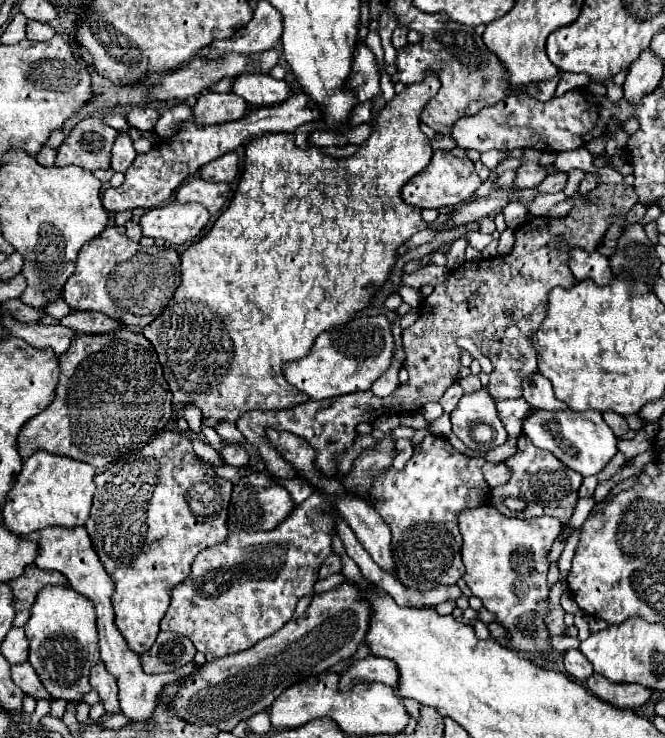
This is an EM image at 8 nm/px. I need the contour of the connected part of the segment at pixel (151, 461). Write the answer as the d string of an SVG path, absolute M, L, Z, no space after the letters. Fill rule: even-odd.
M165 431L149 441L139 453L121 457L121 461L115 461L109 469L95 475L95 485L93 507L85 527L101 563L115 581L115 593L111 597L115 623L127 645L137 653L145 653L157 639L159 621L171 603L173 587L189 577L195 555L209 545L217 545L217 541L225 541L229 535L227 507L233 483L227 479L215 479L211 465L195 455L187 435ZM155 483L159 483L159 489L153 489Z

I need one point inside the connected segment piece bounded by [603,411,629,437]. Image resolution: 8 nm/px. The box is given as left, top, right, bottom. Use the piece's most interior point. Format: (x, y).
(618, 424)

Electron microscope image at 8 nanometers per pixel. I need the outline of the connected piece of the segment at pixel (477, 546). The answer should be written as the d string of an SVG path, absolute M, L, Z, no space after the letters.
M481 505L475 509L465 509L459 515L459 531L463 535L463 563L465 563L465 583L475 597L483 601L483 607L495 615L495 621L507 631L507 641L515 651L529 653L533 657L547 657L551 647L549 629L545 629L545 617L549 615L549 591L547 581L549 571L549 547L555 537L563 531L561 521L553 517L505 517L493 505Z

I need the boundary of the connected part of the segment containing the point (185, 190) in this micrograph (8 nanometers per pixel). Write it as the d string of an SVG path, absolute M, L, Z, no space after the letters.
M191 177L187 183L183 183L177 193L175 199L179 203L201 203L207 207L209 213L217 213L223 209L227 195L229 195L229 183L213 183L213 181L205 181L201 177Z

